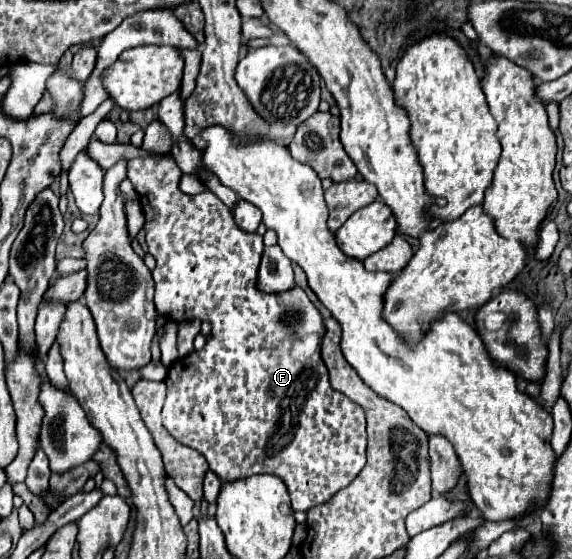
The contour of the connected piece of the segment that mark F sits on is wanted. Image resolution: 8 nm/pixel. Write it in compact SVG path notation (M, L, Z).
M170 155L128 161L128 179L138 197L142 197L140 203L146 215L148 253L156 259L156 269L152 271L156 309L172 321L200 319L214 327L202 351L192 351L170 365L166 375L168 397L162 409L164 427L178 443L202 453L222 483L260 473L276 475L288 487L292 509L308 511L352 483L366 465L364 409L330 387L318 349L322 343L322 315L306 293L300 287L290 293L258 293L256 277L264 249L262 237L240 231L232 211L212 191L184 195L178 189L180 177L182 171Z

